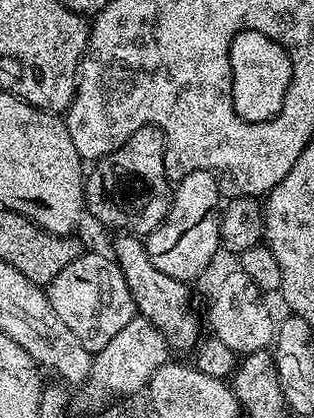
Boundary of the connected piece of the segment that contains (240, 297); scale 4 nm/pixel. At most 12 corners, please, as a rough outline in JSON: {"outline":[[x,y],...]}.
{"outline":[[242,269],[208,308],[213,337],[239,356],[276,335],[264,293]]}

